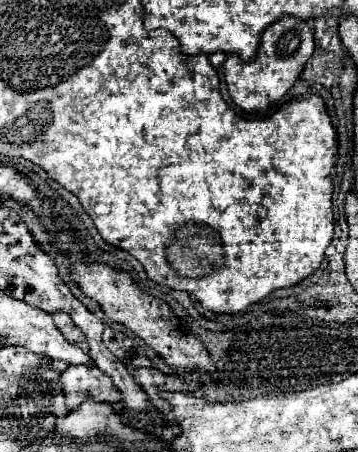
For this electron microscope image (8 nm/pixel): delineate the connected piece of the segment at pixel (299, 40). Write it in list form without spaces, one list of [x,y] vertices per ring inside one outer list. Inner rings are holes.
[[[293,16],[279,18],[269,28],[265,28],[253,62],[241,62],[237,54],[227,54],[227,60],[223,62],[223,72],[231,100],[251,114],[267,112],[295,84],[299,74],[303,72],[305,62],[313,54],[313,48],[315,42],[309,22]]]

